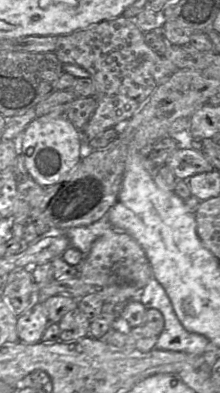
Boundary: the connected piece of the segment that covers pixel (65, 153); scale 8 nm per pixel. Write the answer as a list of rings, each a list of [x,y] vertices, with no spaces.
[[[48,114],[37,116],[24,129],[22,141],[22,155],[24,164],[31,177],[42,186],[49,186],[57,183],[60,178],[71,171],[81,158],[84,152],[91,153],[92,148],[83,142],[81,133],[63,115]]]

